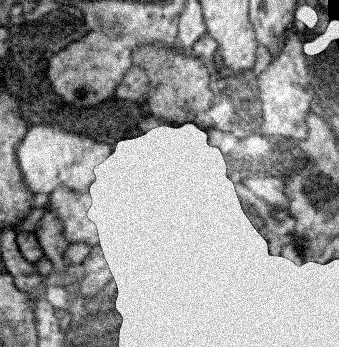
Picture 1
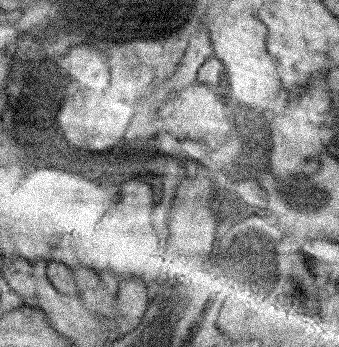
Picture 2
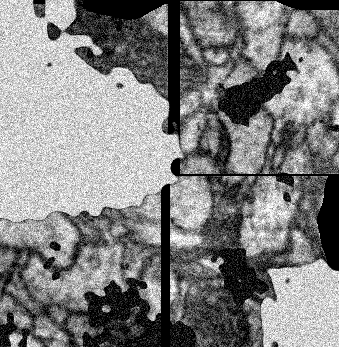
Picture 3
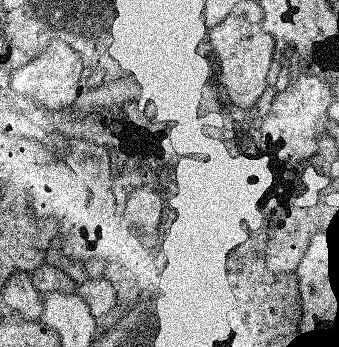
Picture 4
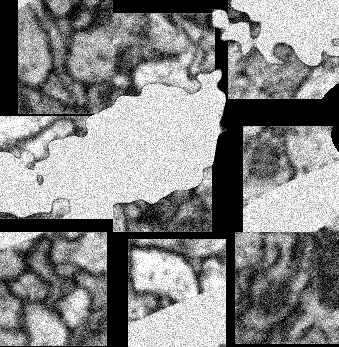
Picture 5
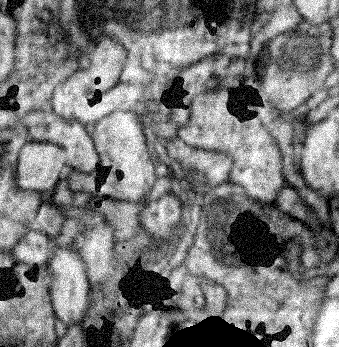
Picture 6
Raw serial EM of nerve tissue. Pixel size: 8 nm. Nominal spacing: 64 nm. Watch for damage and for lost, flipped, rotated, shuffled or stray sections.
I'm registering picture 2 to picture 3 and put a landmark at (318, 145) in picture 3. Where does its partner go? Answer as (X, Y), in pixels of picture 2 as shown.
(337, 93)

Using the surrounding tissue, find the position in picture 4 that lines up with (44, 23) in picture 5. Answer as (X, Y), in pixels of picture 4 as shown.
(232, 123)

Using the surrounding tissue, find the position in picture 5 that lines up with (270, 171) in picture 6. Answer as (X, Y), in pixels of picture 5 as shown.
(38, 65)

